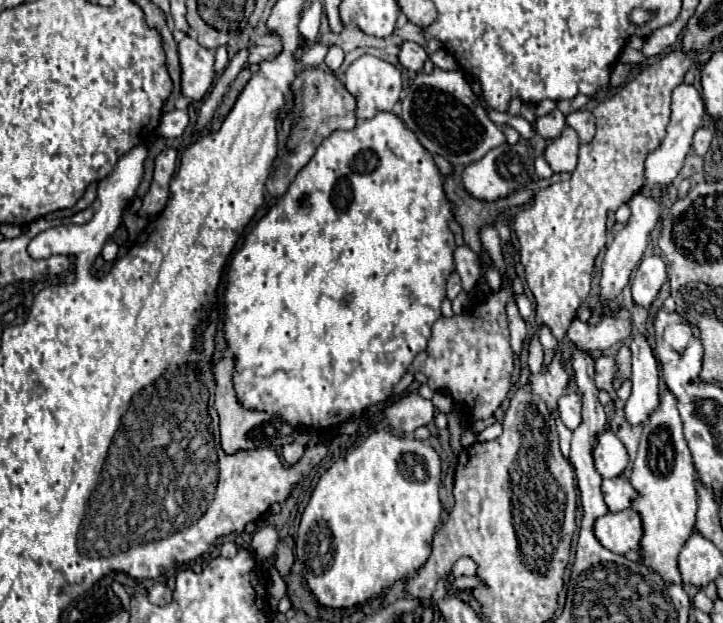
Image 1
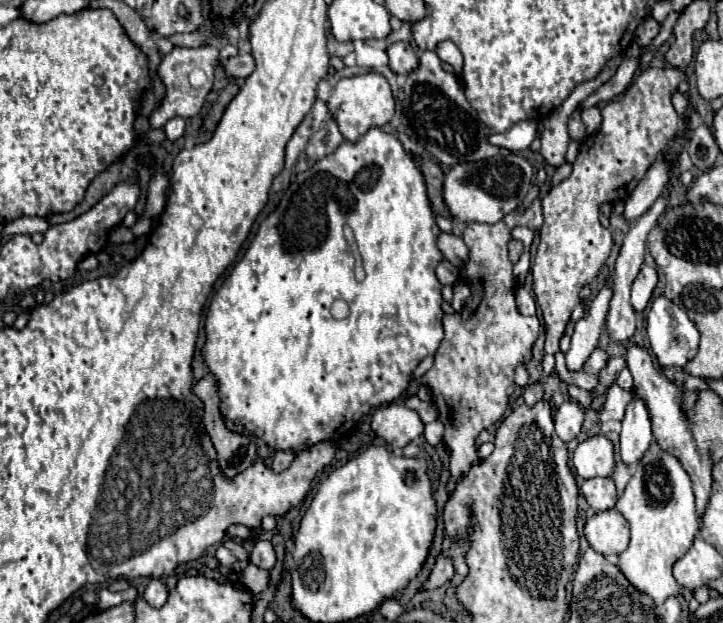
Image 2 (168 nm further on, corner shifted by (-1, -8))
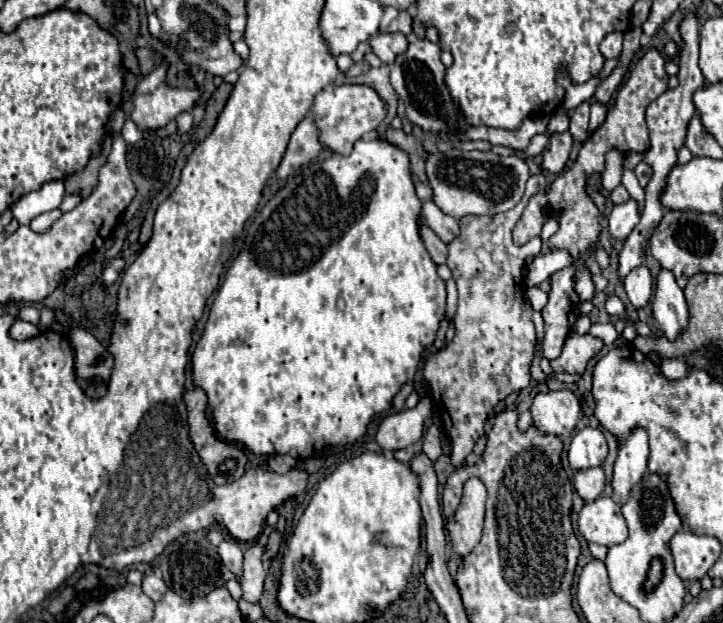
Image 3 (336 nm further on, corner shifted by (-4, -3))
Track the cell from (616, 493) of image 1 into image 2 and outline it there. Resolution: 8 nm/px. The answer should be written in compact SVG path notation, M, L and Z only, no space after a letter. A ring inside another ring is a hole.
M593 478L593 480L585 480L581 486L581 492L585 496L585 500L589 502L593 512L605 512L615 508L619 494L615 490L615 482L613 478Z

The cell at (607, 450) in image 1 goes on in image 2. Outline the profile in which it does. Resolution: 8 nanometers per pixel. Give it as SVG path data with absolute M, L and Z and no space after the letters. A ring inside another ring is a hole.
M599 434L581 442L573 454L575 470L581 478L607 478L615 470L615 448L613 442Z

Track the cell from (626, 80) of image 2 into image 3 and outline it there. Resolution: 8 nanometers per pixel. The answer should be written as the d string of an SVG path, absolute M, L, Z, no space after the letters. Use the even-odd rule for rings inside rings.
M558 109L552 117L550 117L550 125L548 125L548 131L546 133L562 133L562 131L566 131L568 127L568 113L566 113L566 109Z

